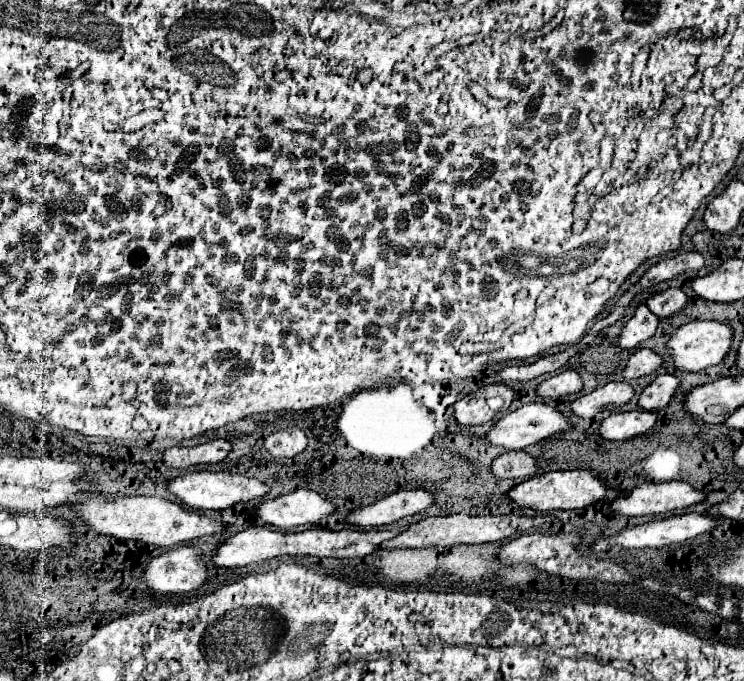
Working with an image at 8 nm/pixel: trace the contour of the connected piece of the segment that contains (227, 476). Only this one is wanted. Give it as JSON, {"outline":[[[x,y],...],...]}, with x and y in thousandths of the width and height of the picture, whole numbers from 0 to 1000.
{"outline":[[[266,690],[250,699],[231,702],[223,708],[223,717],[231,728],[237,728],[242,740],[250,740],[253,746],[261,746],[261,749],[301,749],[306,743],[315,743],[317,737],[333,737],[360,722],[360,714],[349,711],[341,702],[331,702],[309,693],[280,693],[280,690]]]}

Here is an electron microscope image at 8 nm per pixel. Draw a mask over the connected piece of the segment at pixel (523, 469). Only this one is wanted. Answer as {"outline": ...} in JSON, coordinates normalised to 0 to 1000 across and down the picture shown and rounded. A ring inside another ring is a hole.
{"outline":[[[677,664],[672,667],[661,684],[659,684],[661,696],[667,702],[710,702],[720,696],[720,678],[715,670],[710,670],[707,664]]]}

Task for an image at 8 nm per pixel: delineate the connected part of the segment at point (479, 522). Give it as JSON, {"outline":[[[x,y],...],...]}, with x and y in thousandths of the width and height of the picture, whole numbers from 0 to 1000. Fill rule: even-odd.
{"outline":[[[605,755],[605,758],[573,758],[559,769],[546,772],[546,778],[530,787],[530,805],[567,805],[567,802],[618,802],[618,799],[648,799],[648,796],[672,796],[683,787],[699,784],[712,775],[723,775],[734,767],[742,767],[742,758],[626,758],[626,755]]]}

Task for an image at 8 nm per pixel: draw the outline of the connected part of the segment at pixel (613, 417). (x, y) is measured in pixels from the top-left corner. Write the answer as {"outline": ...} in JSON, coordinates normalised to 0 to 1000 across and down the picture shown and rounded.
{"outline":[[[871,602],[825,605],[806,620],[804,634],[815,646],[844,646],[871,634],[879,626],[879,620],[882,620],[882,608]]]}

